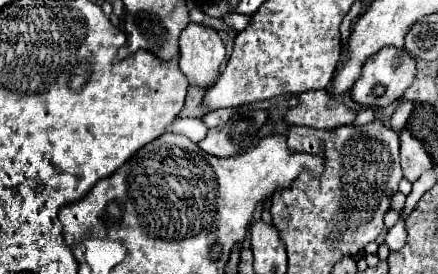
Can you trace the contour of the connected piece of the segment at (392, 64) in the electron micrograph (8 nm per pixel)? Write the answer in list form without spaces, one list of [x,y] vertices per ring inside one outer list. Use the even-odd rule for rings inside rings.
[[[386,47],[384,51],[372,55],[372,59],[368,59],[368,63],[364,65],[364,75],[356,81],[356,87],[352,89],[352,99],[358,105],[372,107],[372,109],[388,107],[390,103],[394,103],[404,95],[404,91],[412,85],[414,77],[416,77],[416,65],[414,59],[408,55],[408,51]]]

